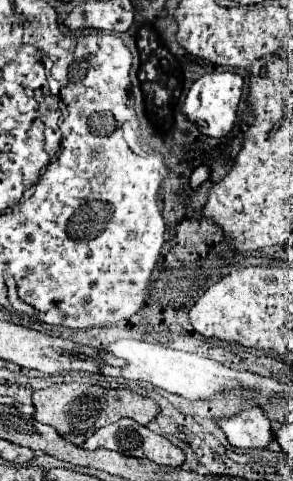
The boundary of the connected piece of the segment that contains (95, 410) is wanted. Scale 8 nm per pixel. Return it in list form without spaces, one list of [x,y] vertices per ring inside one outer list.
[[[56,383],[48,389],[34,391],[32,403],[36,407],[34,419],[38,423],[54,427],[62,439],[68,439],[68,443],[74,443],[78,447],[102,425],[114,423],[122,417],[130,417],[140,425],[148,425],[158,415],[158,405],[150,399],[144,399],[126,389],[102,389],[98,385],[86,383]]]

